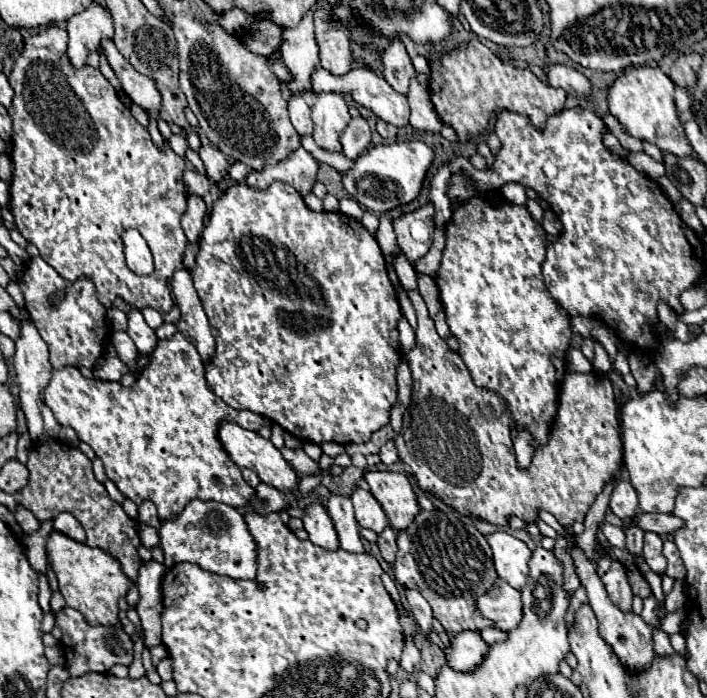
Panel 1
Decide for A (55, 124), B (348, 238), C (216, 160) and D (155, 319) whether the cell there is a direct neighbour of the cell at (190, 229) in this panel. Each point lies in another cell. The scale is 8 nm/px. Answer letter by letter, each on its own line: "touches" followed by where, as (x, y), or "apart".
A: touches (181, 219)
B: touches (204, 225)
C: apart
D: apart

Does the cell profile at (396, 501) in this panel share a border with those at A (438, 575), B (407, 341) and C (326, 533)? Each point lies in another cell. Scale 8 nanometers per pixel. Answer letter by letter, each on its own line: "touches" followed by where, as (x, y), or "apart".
A: touches (411, 523)
B: apart
C: apart

